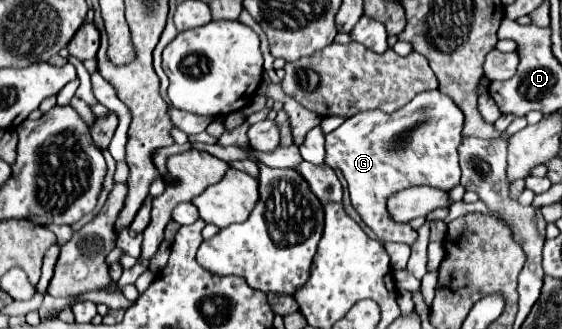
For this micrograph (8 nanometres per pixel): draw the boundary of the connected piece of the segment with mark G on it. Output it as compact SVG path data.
M434 89L418 93L408 105L404 105L394 113L382 113L382 111L358 113L326 135L326 165L338 167L342 171L342 175L348 181L348 191L354 209L360 213L364 223L378 235L382 243L404 243L410 247L418 237L418 233L410 225L392 223L390 213L386 209L386 199L390 195L414 185L432 185L449 191L460 181L458 145L462 141L462 125L464 125L464 113L456 107L456 103L448 95Z

